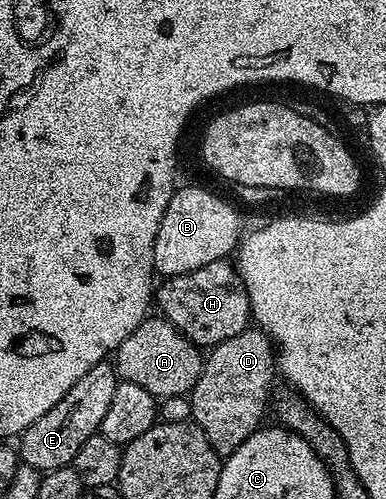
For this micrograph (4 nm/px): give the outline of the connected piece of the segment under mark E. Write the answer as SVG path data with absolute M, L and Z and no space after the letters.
M108 360L100 361L79 383L47 411L47 415L39 415L31 427L27 427L19 434L19 457L30 469L44 471L72 465L79 447L87 443L87 439L100 430L103 415L107 415L107 407L111 407L111 395L115 395L115 387L119 383L116 368Z

